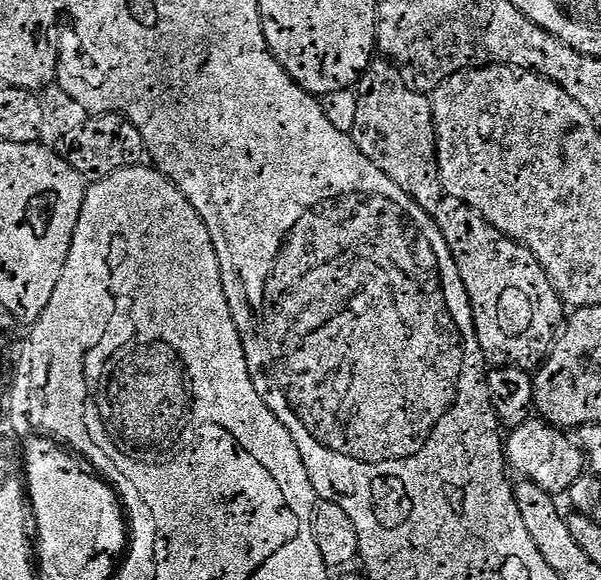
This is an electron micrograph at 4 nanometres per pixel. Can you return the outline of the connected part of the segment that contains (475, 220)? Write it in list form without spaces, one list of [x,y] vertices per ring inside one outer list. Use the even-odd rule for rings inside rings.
[[[458,207],[454,222],[447,224],[444,232],[474,308],[474,326],[482,352],[499,353],[518,367],[541,366],[556,340],[554,312],[558,301],[560,305],[560,295],[537,255],[506,237],[469,207]]]

